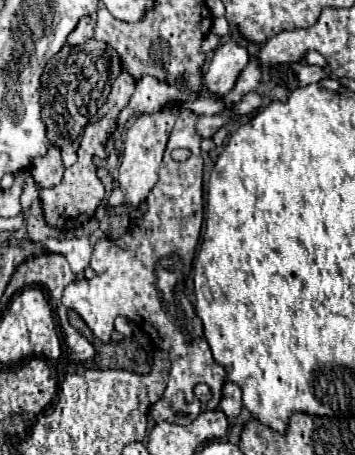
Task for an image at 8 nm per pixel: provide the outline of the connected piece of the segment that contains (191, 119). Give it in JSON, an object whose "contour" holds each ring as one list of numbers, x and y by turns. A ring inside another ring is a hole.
{"contour":[[182,109,178,113,176,125,170,133,168,147,164,151,164,161,160,165,160,179,156,187,148,195,148,211,142,219,134,221,132,229,120,239,102,239,94,247,92,255,92,271,96,273,92,279,84,279,82,283,70,283,64,289,62,303,68,309,74,309,84,323,92,329,92,333,100,341,110,341,114,319,118,315,128,317,130,321,138,323,154,341,158,349,168,353,170,359,170,377,164,391,164,397,156,403,160,407,152,407,150,415,154,421,168,421,168,423,186,423,182,419,196,419,206,409,216,409,220,401,220,391,224,385,224,371,214,361,210,347,204,339,202,321,198,319,192,303,184,297,184,275,182,275,182,255,192,261,202,219,204,219,204,201,202,201,202,155,200,155,200,141,202,137,196,133,196,119,198,115,190,109],[170,147,188,147,192,151,190,159,184,163,176,163,170,157],[170,261,170,271,178,271,178,283,170,291,170,305,164,301,162,291,158,289,158,275,156,263],[198,383,206,383,212,391,212,399,208,403,196,401,192,389]]}

